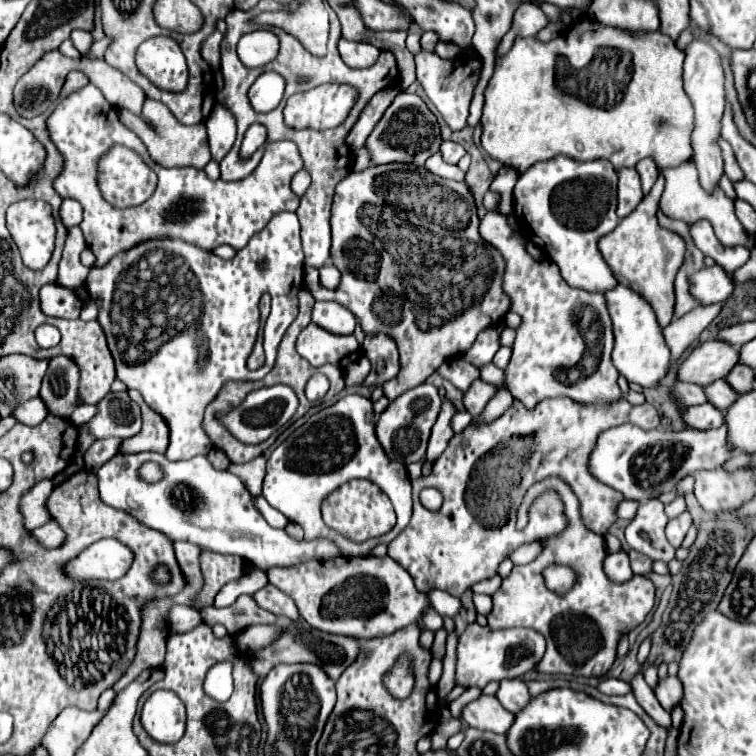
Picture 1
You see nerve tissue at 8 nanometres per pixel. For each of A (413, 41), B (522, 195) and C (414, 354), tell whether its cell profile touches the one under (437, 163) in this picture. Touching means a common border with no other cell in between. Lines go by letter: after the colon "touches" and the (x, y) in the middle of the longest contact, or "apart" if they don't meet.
A: apart
B: apart
C: touches (442, 177)

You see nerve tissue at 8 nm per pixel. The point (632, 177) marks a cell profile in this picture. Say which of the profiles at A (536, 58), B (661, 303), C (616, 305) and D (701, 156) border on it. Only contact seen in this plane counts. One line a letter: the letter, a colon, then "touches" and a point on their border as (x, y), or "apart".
A: touches (626, 167)
B: touches (634, 209)
C: apart
D: apart

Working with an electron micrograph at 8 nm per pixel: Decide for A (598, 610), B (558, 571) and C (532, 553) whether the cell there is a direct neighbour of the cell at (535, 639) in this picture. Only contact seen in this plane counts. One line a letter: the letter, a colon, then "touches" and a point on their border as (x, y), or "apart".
A: touches (526, 627)
B: apart
C: apart

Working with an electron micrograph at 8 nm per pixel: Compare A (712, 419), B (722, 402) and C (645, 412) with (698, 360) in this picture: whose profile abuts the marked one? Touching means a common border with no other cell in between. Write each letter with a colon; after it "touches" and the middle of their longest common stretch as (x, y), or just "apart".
A: apart
B: touches (715, 380)
C: apart

